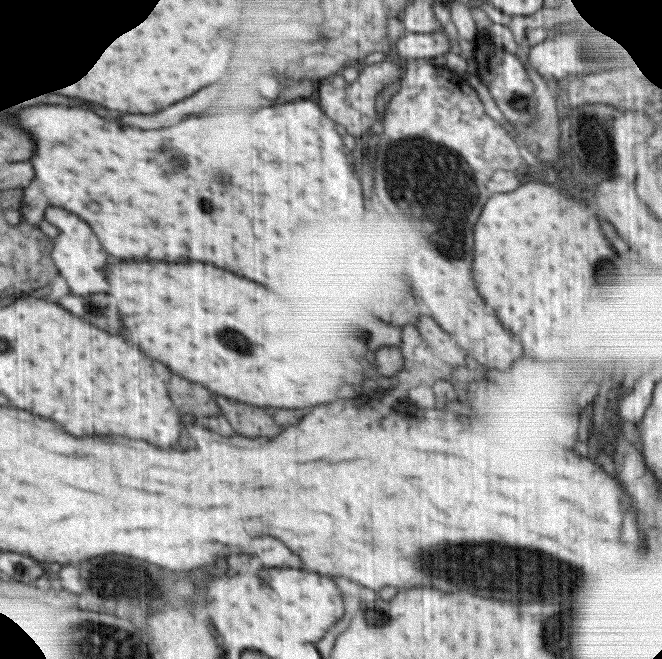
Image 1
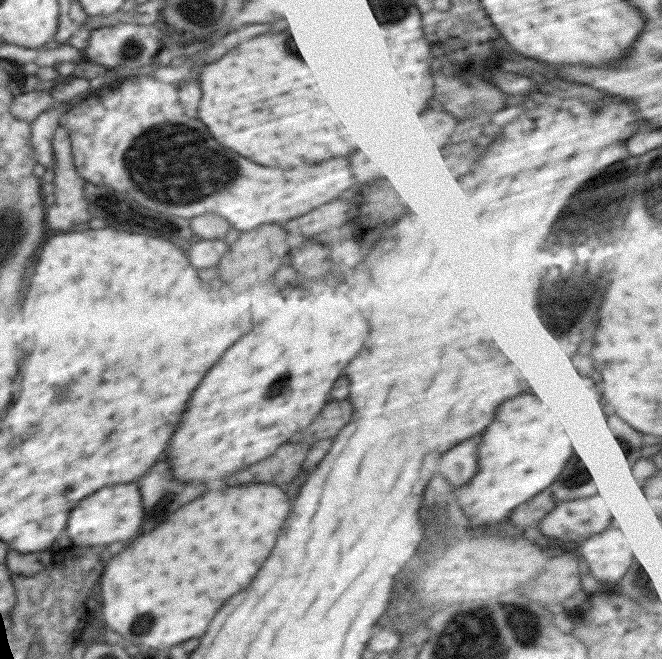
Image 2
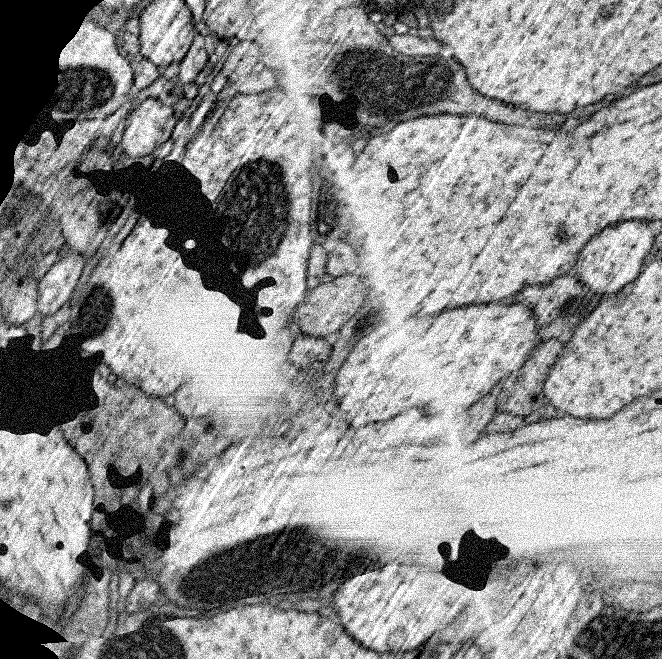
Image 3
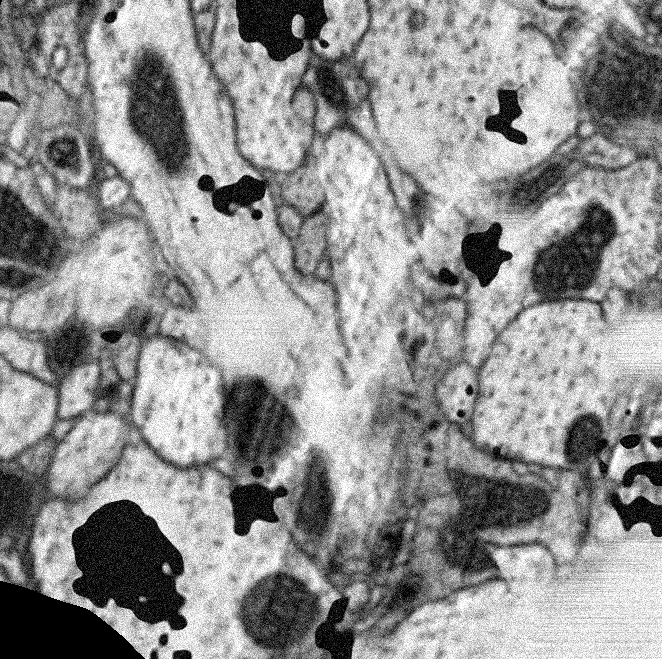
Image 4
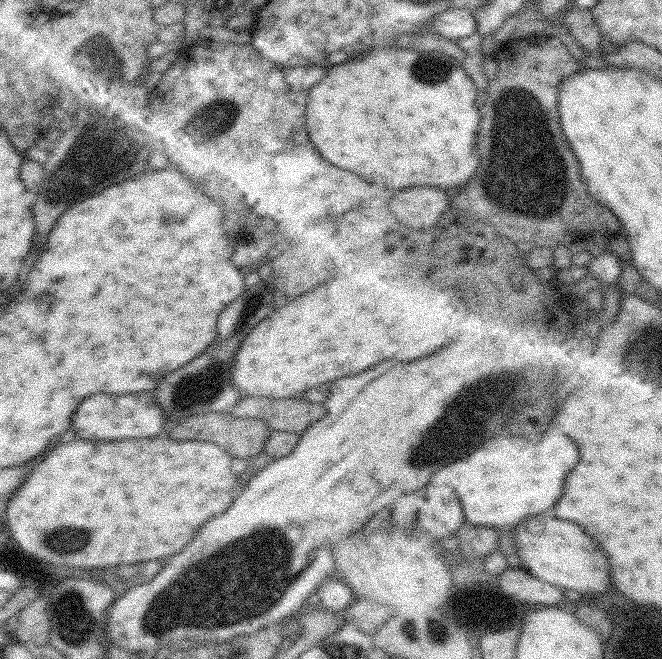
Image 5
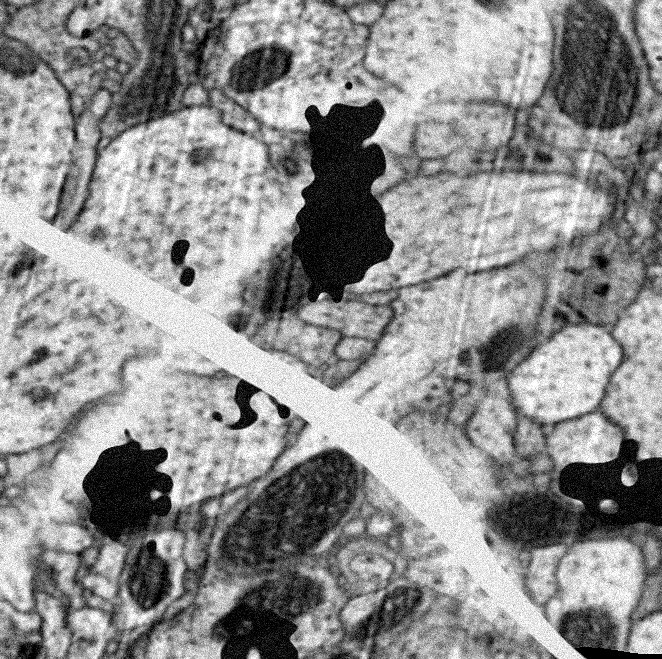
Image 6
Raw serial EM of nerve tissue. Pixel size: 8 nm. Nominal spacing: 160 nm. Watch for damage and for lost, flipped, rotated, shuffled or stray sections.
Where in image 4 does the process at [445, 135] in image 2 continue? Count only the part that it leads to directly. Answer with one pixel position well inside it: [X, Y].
[456, 393]

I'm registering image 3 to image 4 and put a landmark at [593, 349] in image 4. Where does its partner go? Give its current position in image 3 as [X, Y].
[167, 254]

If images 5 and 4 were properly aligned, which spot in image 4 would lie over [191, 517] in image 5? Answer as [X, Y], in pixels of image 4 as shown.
[242, 114]

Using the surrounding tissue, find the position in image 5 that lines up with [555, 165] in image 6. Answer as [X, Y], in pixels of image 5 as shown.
[476, 255]

